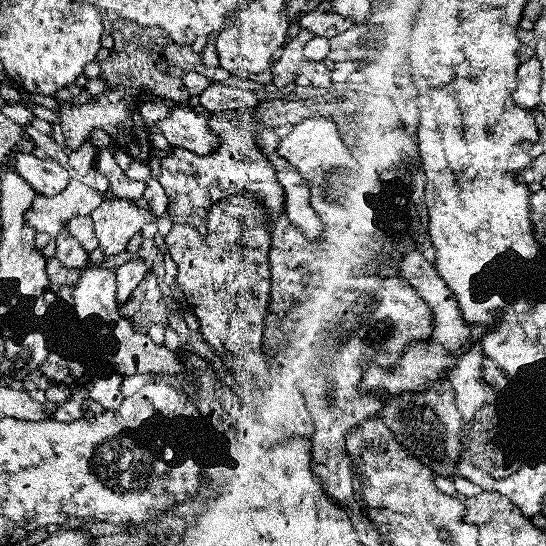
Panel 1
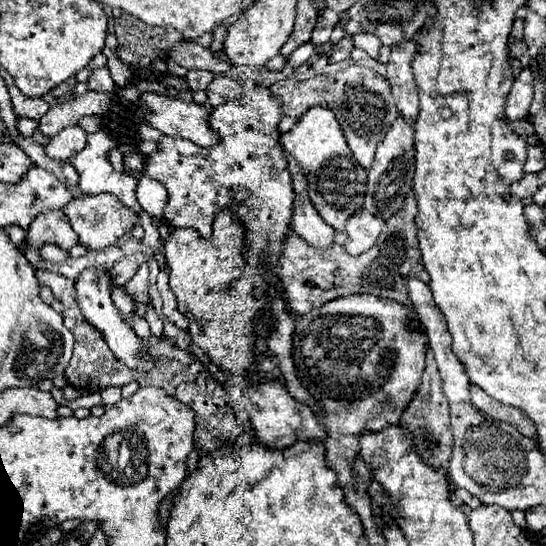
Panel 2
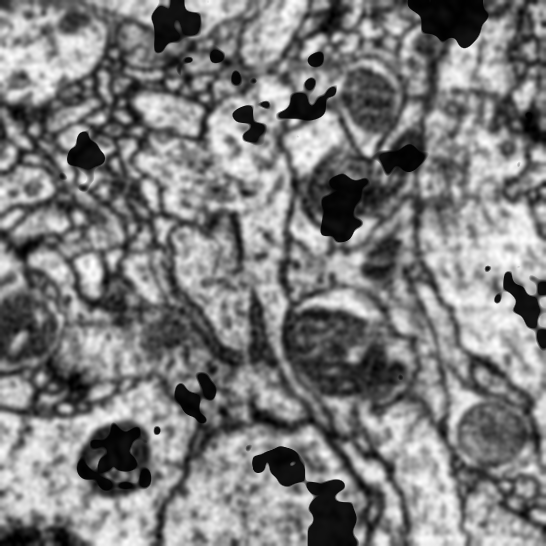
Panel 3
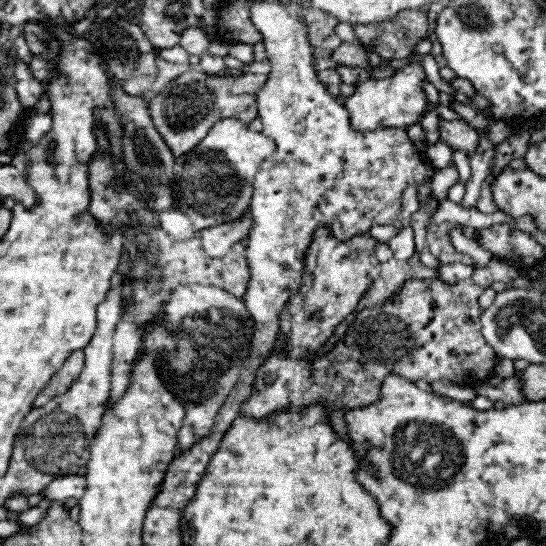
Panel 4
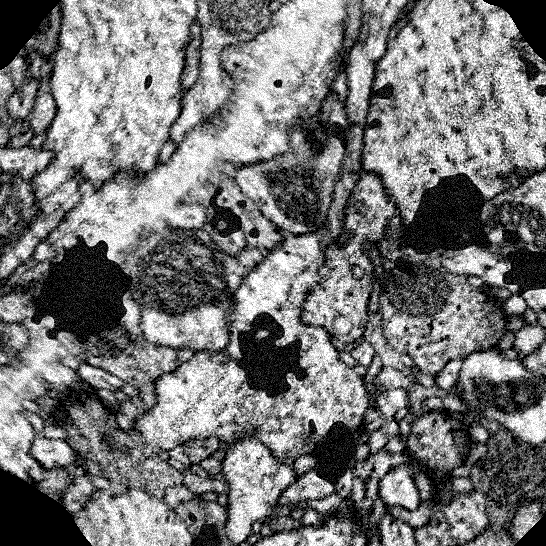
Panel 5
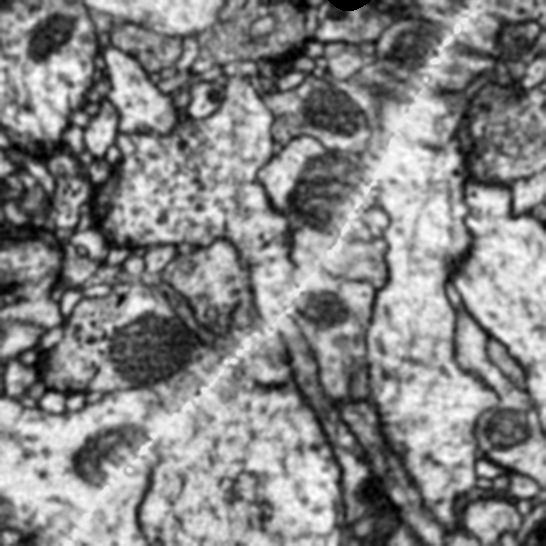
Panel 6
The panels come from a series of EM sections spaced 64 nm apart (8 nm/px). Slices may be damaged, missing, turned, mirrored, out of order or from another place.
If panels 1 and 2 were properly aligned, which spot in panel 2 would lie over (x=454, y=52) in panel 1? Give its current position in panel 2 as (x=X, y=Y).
(x=449, y=62)

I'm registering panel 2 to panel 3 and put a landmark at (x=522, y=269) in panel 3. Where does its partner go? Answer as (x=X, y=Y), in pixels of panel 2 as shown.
(x=513, y=278)

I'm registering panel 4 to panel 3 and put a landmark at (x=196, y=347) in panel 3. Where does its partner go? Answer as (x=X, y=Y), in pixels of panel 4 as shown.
(x=348, y=353)

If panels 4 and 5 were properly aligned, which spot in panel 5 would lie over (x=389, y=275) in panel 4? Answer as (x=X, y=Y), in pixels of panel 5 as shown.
(x=377, y=331)

